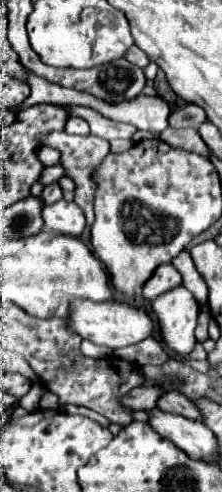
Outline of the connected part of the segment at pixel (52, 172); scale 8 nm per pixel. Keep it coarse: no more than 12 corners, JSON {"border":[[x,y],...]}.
{"border":[[62,164],[48,166],[40,182],[52,184],[64,176]]}

